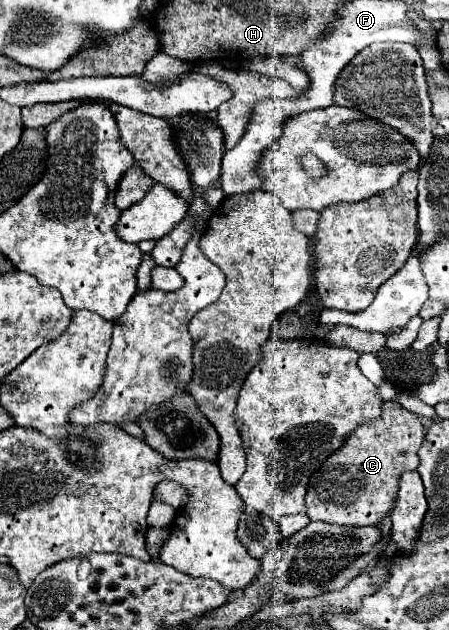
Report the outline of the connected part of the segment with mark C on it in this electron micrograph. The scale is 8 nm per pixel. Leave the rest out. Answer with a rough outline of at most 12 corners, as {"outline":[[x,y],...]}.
{"outline":[[397,401],[307,485],[307,515],[379,525],[419,467],[421,419]]}

